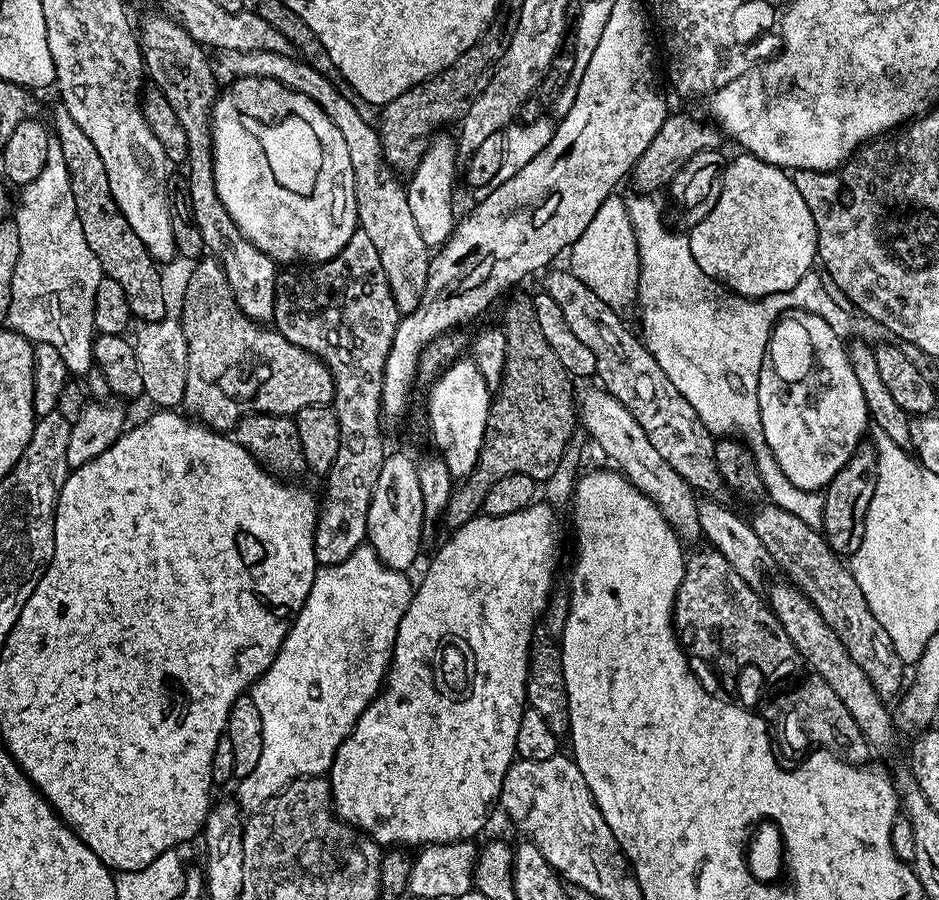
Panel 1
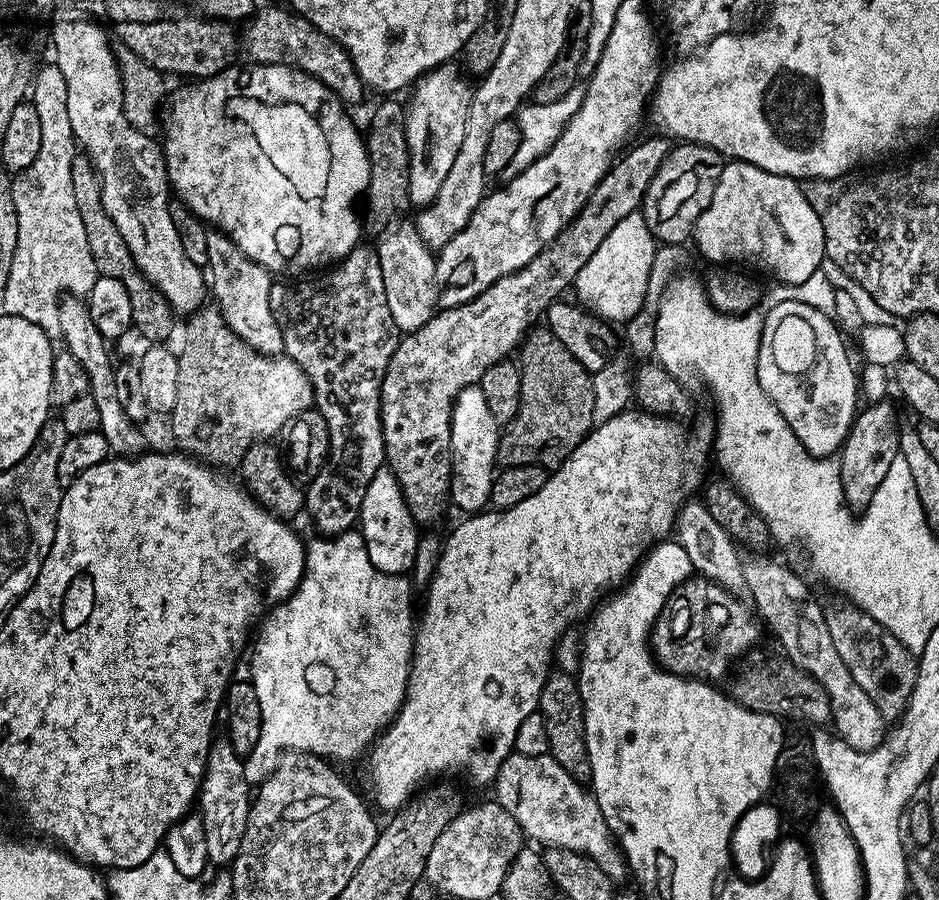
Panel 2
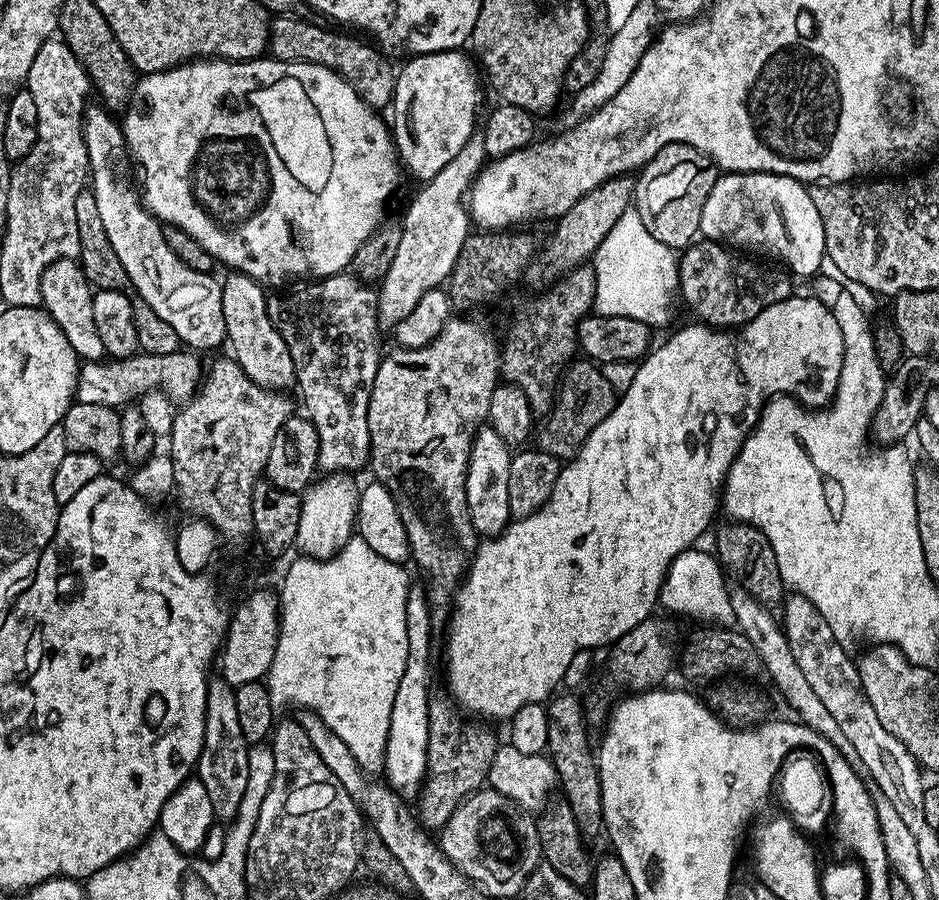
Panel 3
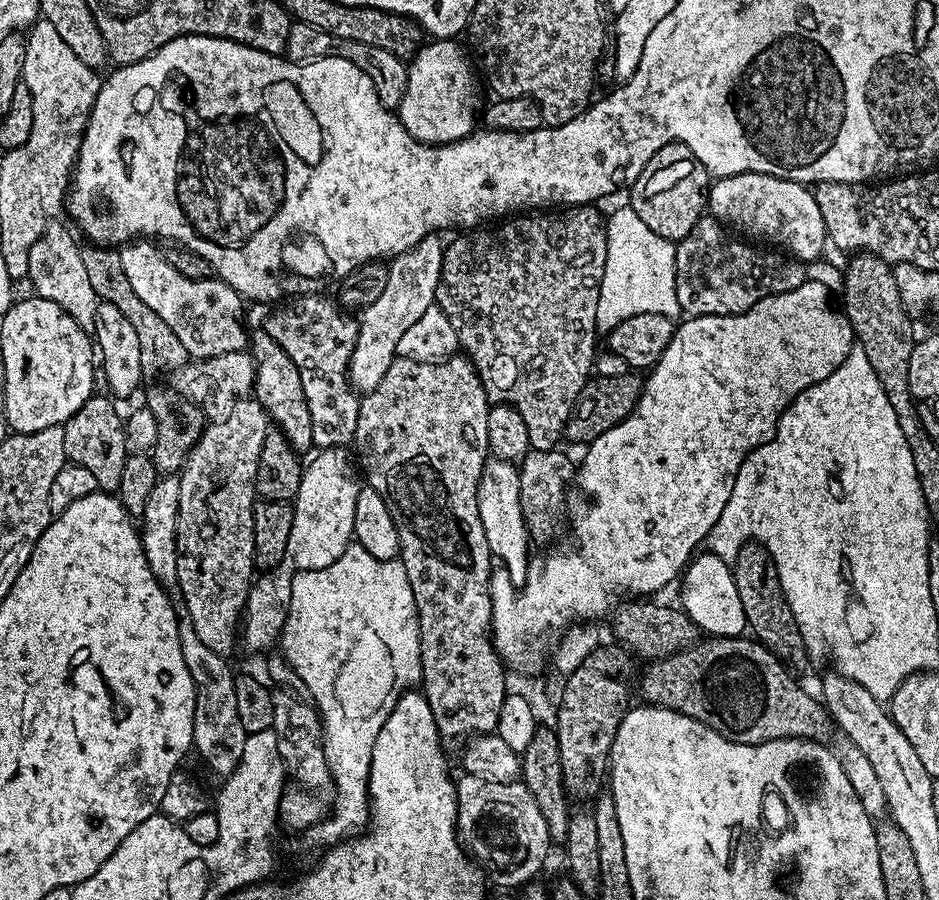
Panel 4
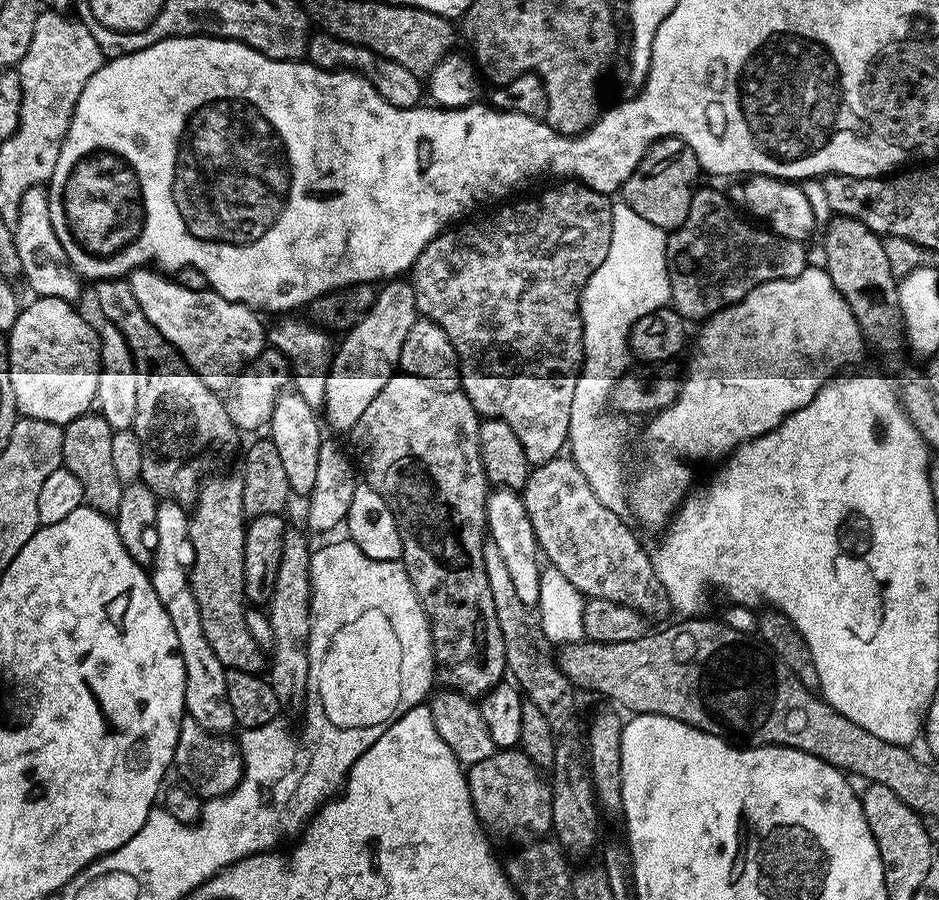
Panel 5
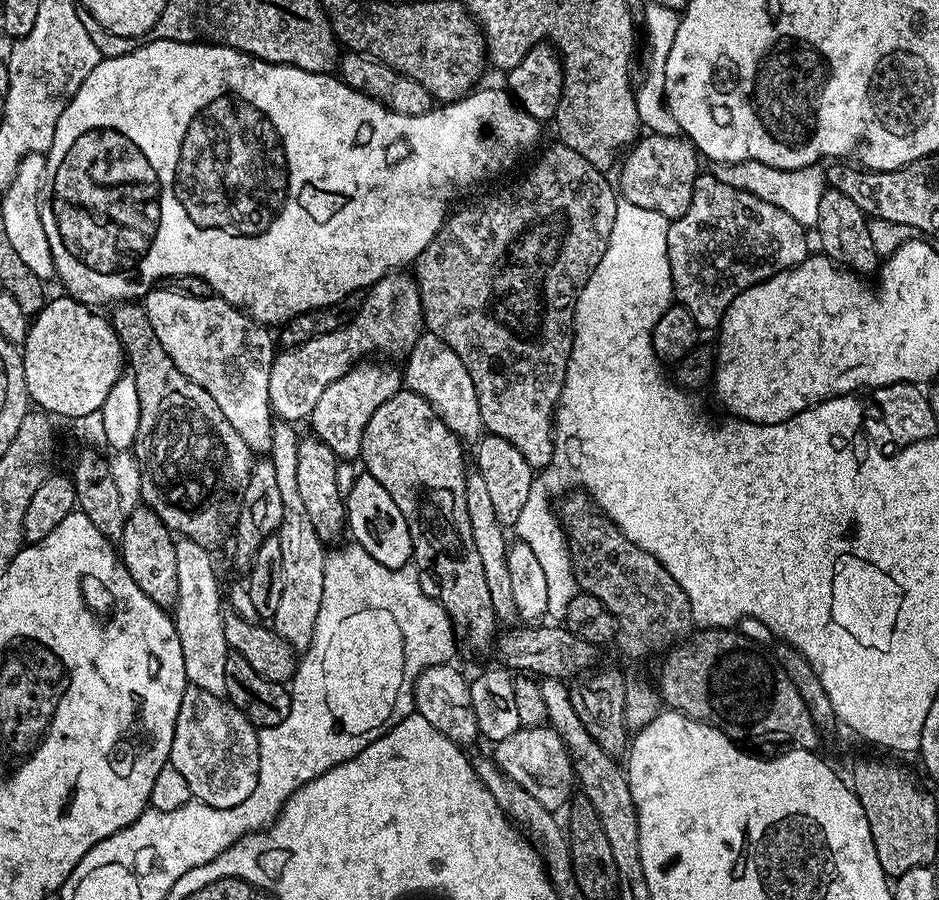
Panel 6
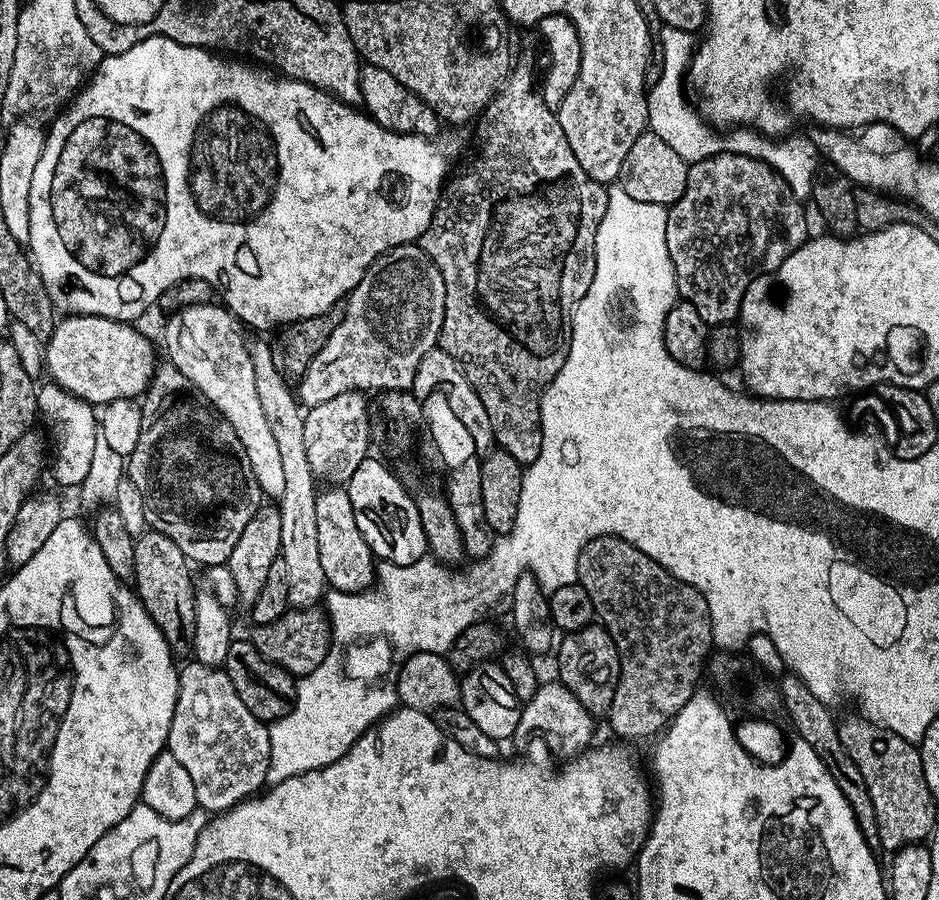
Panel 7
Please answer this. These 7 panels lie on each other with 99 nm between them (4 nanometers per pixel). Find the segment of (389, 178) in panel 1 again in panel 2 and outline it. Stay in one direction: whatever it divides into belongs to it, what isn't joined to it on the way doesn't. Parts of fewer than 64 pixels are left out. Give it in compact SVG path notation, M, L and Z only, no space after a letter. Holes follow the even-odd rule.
M415 223L396 224L385 227L379 233L380 241L374 244L376 257L380 259L380 269L386 290L386 302L394 318L397 329L407 334L418 330L435 316L438 311L436 294L436 256L416 232Z

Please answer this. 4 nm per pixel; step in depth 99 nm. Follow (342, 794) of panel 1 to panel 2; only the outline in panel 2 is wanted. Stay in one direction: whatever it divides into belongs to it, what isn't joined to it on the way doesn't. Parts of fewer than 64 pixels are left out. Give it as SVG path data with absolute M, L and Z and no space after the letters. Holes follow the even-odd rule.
M625 410L609 421L595 425L580 445L549 475L542 490L530 494L530 498L522 498L518 506L513 508L485 510L479 514L469 515L448 538L446 536L440 561L426 589L428 597L424 600L424 613L421 616L419 613L414 624L412 665L408 667L408 689L404 695L404 705L400 707L400 711L387 729L372 741L367 753L368 768L372 771L372 796L376 799L377 809L380 807L385 814L391 814L396 809L403 808L416 795L421 785L428 782L423 780L428 780L439 772L465 772L474 783L491 785L502 762L512 755L516 747L518 726L522 726L522 718L526 718L540 707L542 686L553 667L552 651L555 650L560 635L567 630L568 624L574 623L575 620L583 621L601 603L600 592L607 593L609 590L619 589L635 573L649 549L657 542L673 535L680 505L689 494L692 494L687 492L694 491L696 487L699 489L705 483L704 463L710 460L710 440L704 436L687 436L682 426L684 424L667 415L657 415L643 410L632 411Z

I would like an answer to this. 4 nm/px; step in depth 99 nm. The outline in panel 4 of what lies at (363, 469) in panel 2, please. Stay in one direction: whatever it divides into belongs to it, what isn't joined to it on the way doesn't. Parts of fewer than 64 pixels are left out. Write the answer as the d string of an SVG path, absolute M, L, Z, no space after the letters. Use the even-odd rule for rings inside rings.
M297 294L275 305L276 308L262 324L262 331L270 334L278 346L298 366L298 378L302 378L302 394L306 394L306 406L310 406L312 442L317 449L351 445L356 435L361 397L348 382L348 363L354 354L354 342L358 342L360 321L351 311L340 307L335 299L327 300L324 294Z

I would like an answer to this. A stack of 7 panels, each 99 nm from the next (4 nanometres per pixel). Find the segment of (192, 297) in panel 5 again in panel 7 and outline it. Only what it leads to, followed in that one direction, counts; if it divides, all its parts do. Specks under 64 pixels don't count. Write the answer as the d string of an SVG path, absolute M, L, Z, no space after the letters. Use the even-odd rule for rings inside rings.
M216 302L179 309L167 319L168 325L164 328L167 359L179 372L186 374L192 387L208 399L230 426L234 426L234 434L238 434L238 442L242 442L246 458L250 458L250 470L254 470L261 493L268 498L280 497L285 489L282 458L278 455L274 434L266 423L266 414L262 414L258 390L254 390L250 340L244 337L245 329L240 321Z

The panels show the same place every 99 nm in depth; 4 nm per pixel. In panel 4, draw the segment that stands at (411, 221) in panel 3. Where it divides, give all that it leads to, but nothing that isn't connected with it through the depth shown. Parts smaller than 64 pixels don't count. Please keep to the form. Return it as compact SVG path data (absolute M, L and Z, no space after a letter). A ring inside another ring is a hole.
M439 235L425 236L409 252L395 257L388 264L382 295L359 313L358 342L354 342L354 354L348 363L348 382L357 393L370 393L378 382L382 382L386 370L390 370L392 361L397 359L396 351L402 334L406 334L406 330L426 314L426 310L434 307L446 247L445 241L436 236Z

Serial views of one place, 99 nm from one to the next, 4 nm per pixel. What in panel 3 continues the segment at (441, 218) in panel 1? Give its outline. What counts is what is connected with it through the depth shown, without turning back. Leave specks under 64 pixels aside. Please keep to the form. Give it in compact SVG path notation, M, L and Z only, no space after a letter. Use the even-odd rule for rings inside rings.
M460 50L451 52L431 52L414 56L403 61L404 64L396 72L396 89L392 95L390 113L390 131L392 139L396 141L398 159L414 179L427 182L466 146L466 142L477 131L476 107L480 104L480 84L476 81L478 68L471 55L463 56Z

